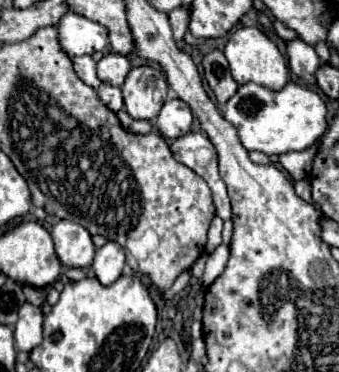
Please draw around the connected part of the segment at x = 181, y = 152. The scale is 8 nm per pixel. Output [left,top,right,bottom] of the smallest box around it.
[170,132,232,220]

